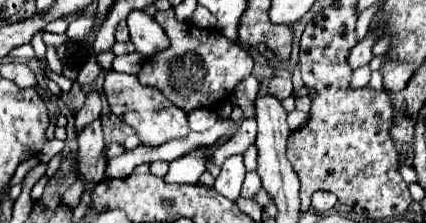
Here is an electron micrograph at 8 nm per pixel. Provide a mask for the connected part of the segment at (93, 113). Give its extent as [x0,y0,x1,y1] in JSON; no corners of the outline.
[76,91,102,131]

